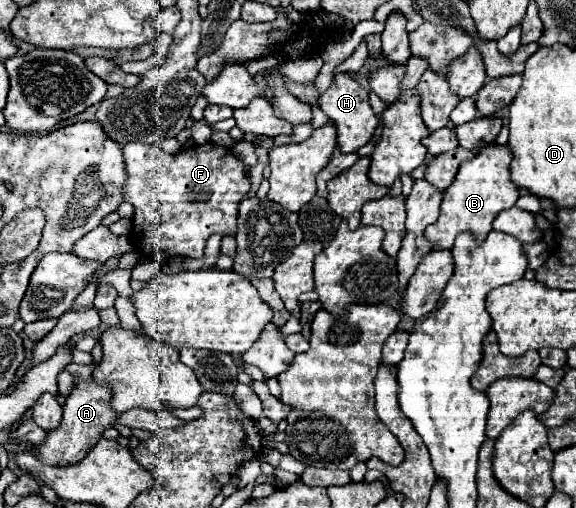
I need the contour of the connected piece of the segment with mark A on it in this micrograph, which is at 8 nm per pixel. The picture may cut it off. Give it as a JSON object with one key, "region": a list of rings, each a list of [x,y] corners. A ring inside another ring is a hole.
{"region":[[[75,378],[75,382],[77,386],[73,388],[71,396],[63,406],[61,426],[49,432],[47,438],[35,446],[35,454],[47,466],[67,466],[67,464],[81,462],[87,456],[87,452],[101,440],[103,432],[111,428],[113,422],[117,420],[117,414],[111,412],[111,388],[103,388],[93,380],[83,382]]]}

